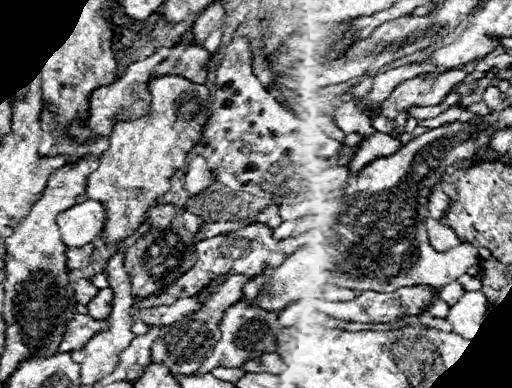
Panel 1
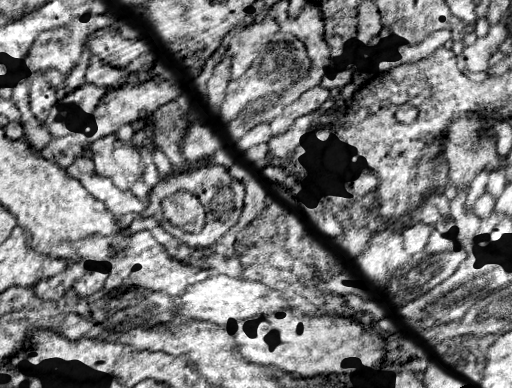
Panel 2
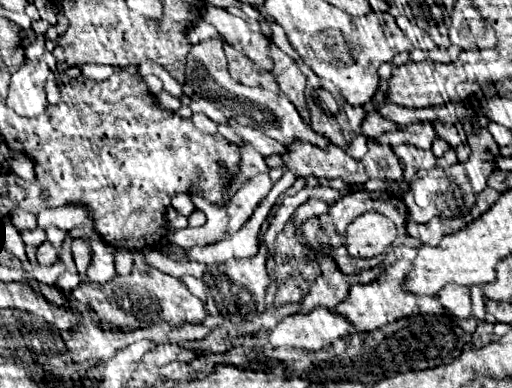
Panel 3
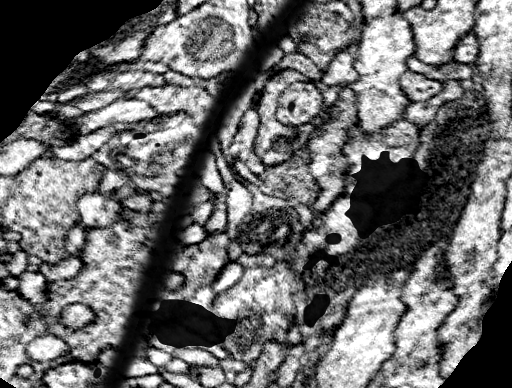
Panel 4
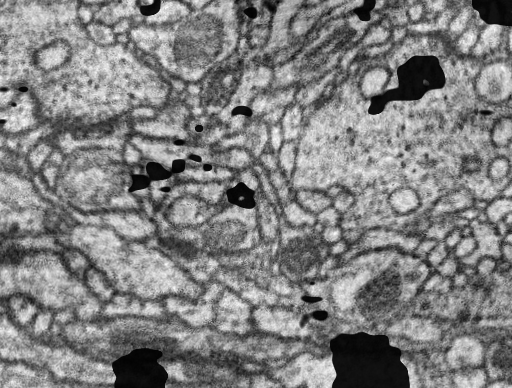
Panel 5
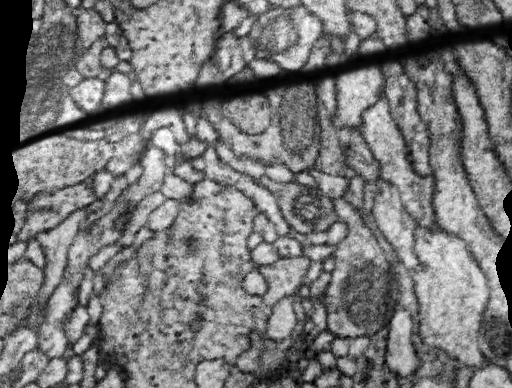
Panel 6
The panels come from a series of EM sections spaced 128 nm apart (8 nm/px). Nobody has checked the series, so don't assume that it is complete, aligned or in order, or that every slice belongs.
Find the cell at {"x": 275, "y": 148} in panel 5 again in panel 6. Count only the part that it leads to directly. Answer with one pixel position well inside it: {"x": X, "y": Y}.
{"x": 187, "y": 169}

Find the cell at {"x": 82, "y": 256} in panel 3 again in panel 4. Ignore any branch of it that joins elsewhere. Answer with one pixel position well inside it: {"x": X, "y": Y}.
{"x": 203, "y": 358}

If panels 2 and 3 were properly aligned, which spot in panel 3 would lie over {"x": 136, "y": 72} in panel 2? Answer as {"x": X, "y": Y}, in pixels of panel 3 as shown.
{"x": 424, "y": 107}

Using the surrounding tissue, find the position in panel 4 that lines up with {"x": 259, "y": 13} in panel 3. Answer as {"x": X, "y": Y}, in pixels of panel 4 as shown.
{"x": 129, "y": 78}

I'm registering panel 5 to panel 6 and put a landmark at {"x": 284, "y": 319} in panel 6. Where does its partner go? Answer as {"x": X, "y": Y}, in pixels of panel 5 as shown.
{"x": 410, "y": 221}

